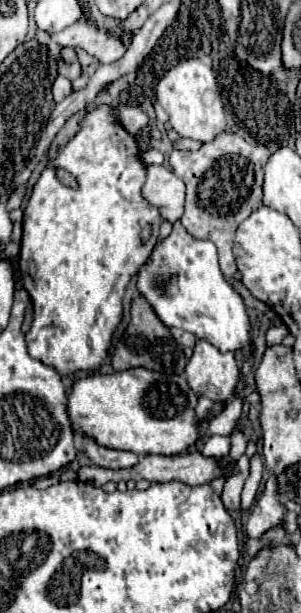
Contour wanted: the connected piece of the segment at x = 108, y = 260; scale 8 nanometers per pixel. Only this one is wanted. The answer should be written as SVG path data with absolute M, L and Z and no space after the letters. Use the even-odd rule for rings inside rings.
M99 105L83 115L77 135L67 141L55 163L75 177L77 187L65 187L51 169L41 173L23 213L19 273L27 293L31 295L35 317L29 333L25 335L29 355L55 367L61 375L73 375L75 371L97 371L101 361L107 357L113 331L121 321L125 287L155 247L163 219L141 195L145 165L135 137L129 135L115 119L111 105Z

